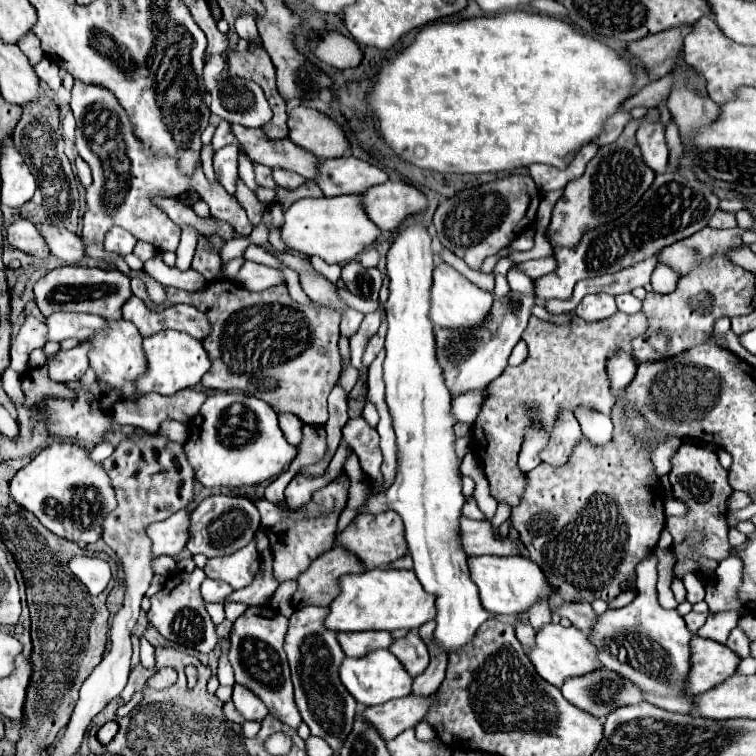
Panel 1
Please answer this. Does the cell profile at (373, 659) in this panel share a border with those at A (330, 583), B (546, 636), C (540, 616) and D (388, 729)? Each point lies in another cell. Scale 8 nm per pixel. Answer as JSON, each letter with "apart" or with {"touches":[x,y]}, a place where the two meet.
{"A":"apart","B":"apart","C":"apart","D":{"touches":[386,701]}}

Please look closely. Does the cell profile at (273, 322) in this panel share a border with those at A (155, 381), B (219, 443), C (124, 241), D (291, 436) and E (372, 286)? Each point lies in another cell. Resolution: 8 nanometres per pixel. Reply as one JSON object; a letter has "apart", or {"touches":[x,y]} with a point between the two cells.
{"A":{"touches":[208,359]},"B":{"touches":[248,393]},"C":"apart","D":{"touches":[294,415]},"E":"apart"}

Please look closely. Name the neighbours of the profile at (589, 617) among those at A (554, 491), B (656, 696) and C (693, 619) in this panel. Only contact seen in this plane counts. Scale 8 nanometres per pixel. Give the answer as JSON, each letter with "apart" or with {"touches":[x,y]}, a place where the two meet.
{"A":{"touches":[572,602]},"B":{"touches":[592,624]},"C":"apart"}

